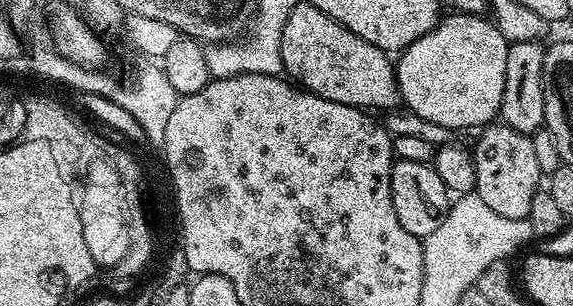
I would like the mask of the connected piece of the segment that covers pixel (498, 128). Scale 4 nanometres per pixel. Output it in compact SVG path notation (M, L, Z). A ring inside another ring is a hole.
M501 122L491 123L482 134L478 145L472 148L476 162L474 192L495 214L500 214L500 218L527 219L532 210L532 198L540 191L541 184L538 183L544 180L530 136Z

